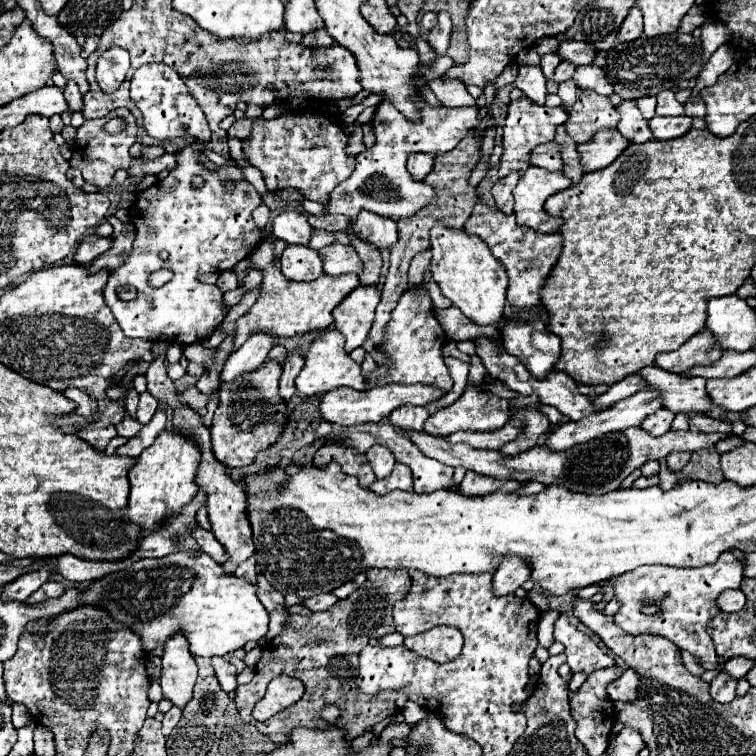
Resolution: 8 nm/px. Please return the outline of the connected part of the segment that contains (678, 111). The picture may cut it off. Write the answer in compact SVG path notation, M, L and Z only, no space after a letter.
M662 90L656 98L658 98L658 108L656 108L658 116L682 116L684 114L684 106L676 100L674 90Z

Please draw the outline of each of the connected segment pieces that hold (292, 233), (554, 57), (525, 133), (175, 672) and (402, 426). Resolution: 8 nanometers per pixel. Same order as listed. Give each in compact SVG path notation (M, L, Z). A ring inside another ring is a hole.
M282 210L272 220L272 234L288 244L308 244L312 226L306 222L306 216L296 210Z
M544 54L544 56L542 56L540 66L542 66L542 70L544 70L546 78L552 78L552 74L554 74L554 70L556 70L556 66L558 66L558 64L560 64L558 54Z
M518 98L514 102L510 102L508 106L508 116L504 122L504 136L502 136L502 160L500 160L500 168L498 168L498 176L504 178L506 174L510 174L510 170L518 170L524 172L530 166L530 152L534 146L550 142L554 138L556 126L564 124L568 120L568 114L564 108L548 108L548 106L538 106L536 102L528 100L528 98Z
M184 634L168 638L162 654L162 676L160 676L164 698L184 708L192 698L196 672L198 666L194 662L192 652L188 650L188 640L184 640Z
M408 404L408 406L400 406L400 410L394 410L388 416L388 420L398 430L406 430L406 432L408 430L416 430L416 432L420 432L428 416L430 414L428 414L428 410L424 406L412 406L412 404Z

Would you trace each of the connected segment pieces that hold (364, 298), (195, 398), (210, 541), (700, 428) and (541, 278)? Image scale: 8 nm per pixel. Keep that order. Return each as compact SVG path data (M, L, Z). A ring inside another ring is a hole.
M358 286L350 292L332 312L334 326L344 334L346 346L344 350L350 354L354 348L362 346L368 338L368 330L372 328L374 310L380 302L380 292L374 286Z
M190 386L188 390L184 390L184 402L200 416L206 416L206 396L196 386Z
M196 524L196 526L192 528L192 536L196 538L198 546L200 546L206 554L210 554L218 564L222 564L222 562L226 560L224 548L220 546L220 542L214 538L214 534L212 534L210 530L206 530L206 528L202 528L200 524Z
M692 414L690 416L690 430L692 432L722 432L722 434L730 434L732 424L728 424L724 420L708 418L704 414Z
M480 196L476 200L476 206L464 224L464 232L470 236L482 238L492 254L504 264L506 274L510 278L508 284L508 302L510 308L520 314L522 310L538 310L540 308L540 290L548 276L552 274L556 260L562 252L562 234L552 232L552 234L542 234L536 230L528 230L526 226L518 226L514 216L506 216L500 210L488 206Z

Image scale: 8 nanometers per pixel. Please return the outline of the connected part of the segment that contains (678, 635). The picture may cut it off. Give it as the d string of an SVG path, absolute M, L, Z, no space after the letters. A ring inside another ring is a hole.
M724 552L714 564L700 568L672 568L672 566L642 566L622 576L614 576L608 584L614 588L614 598L620 608L612 616L616 626L632 636L652 634L674 642L680 650L694 654L704 668L716 666L716 652L712 636L708 634L708 622L720 614L718 596L724 590L738 588L742 584L744 566L730 554ZM644 606L656 606L658 612L644 614Z

